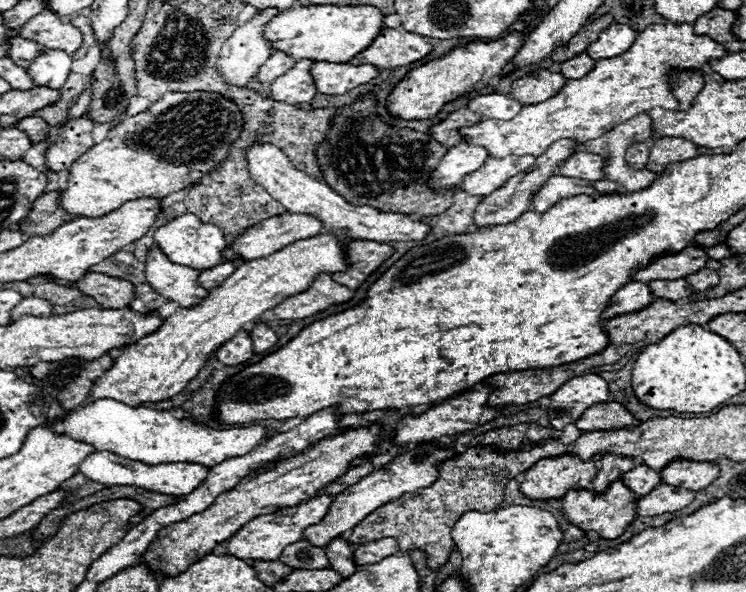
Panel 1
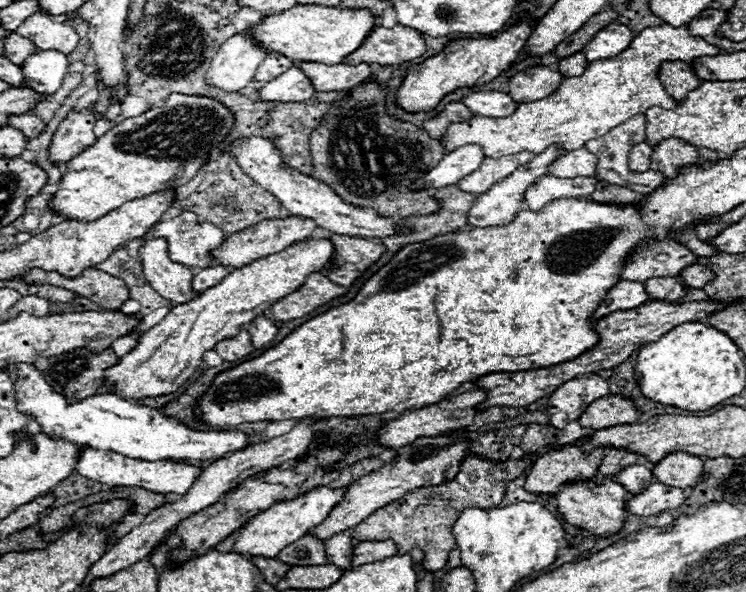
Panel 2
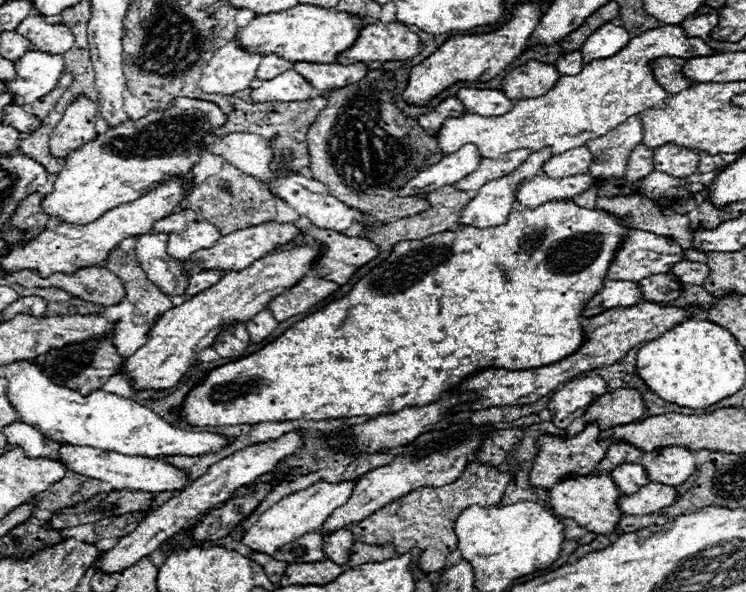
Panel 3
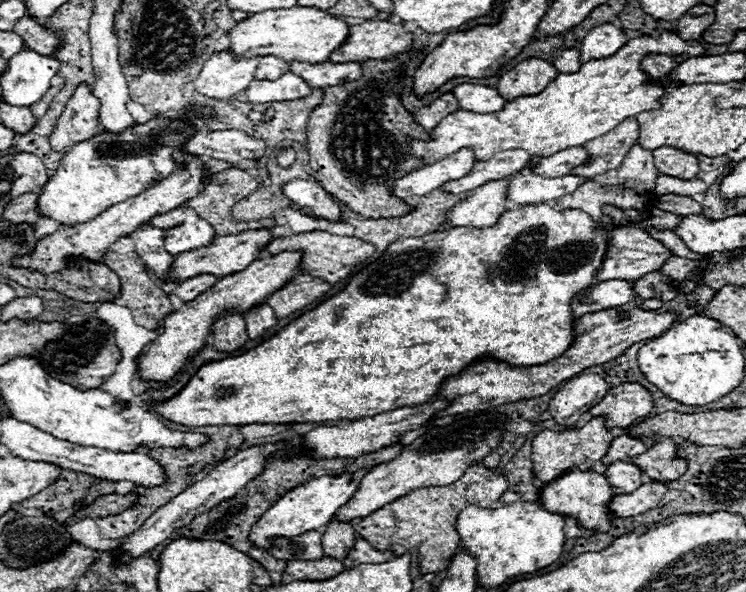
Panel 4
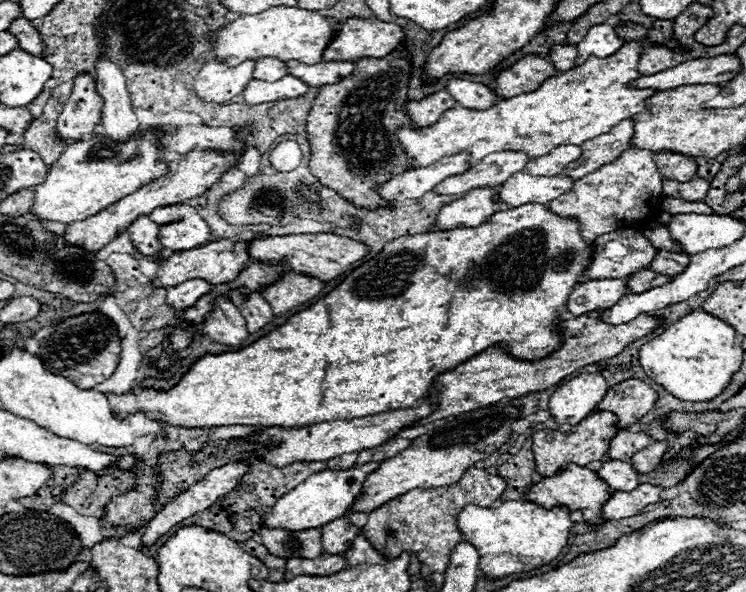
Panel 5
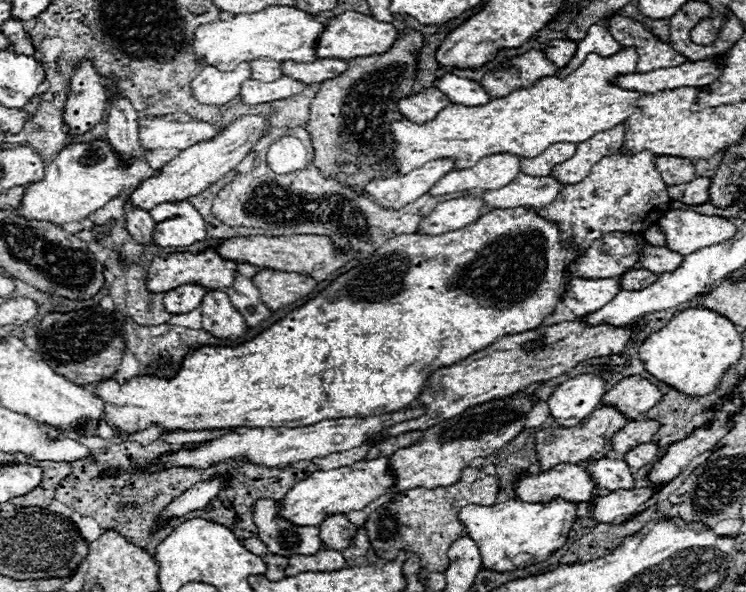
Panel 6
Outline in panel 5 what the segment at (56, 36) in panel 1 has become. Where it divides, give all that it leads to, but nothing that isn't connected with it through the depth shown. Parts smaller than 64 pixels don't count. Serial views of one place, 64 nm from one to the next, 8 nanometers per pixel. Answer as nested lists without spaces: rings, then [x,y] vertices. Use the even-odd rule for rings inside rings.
[[[24,18],[16,20],[16,24],[12,24],[12,28],[8,28],[16,38],[18,38],[18,44],[20,44],[20,50],[28,50],[32,54],[42,54],[44,52],[44,42],[38,34],[38,30]]]

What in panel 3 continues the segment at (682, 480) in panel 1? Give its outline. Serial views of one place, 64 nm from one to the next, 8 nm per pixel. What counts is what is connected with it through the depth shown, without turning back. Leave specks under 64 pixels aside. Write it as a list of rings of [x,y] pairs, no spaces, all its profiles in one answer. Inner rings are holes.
[[[664,448],[660,454],[644,454],[642,466],[646,468],[650,482],[680,486],[696,472],[696,458],[684,448]]]

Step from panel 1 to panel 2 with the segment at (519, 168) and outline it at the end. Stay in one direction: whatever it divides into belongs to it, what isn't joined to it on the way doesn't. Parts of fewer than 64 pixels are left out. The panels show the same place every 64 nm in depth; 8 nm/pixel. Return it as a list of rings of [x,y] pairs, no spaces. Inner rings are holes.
[[[520,152],[520,156],[504,156],[504,160],[484,158],[484,164],[476,172],[472,172],[472,176],[464,176],[464,180],[460,180],[458,186],[460,190],[470,194],[484,194],[494,184],[510,176],[516,168],[528,164],[532,158],[534,156],[530,152]]]

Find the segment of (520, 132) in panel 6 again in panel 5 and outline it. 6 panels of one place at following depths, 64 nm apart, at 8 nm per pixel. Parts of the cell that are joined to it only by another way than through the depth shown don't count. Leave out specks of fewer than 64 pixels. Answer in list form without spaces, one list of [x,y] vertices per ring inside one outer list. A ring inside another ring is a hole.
[[[634,40],[624,44],[616,56],[590,56],[576,70],[548,78],[538,90],[524,92],[514,98],[504,98],[488,110],[468,110],[456,104],[452,110],[444,112],[434,126],[422,128],[418,132],[400,128],[398,138],[412,158],[410,168],[430,166],[440,158],[456,152],[468,152],[472,156],[472,166],[478,164],[484,156],[504,150],[520,150],[530,158],[538,158],[558,146],[580,146],[586,140],[606,134],[620,120],[644,112],[642,102],[656,94],[656,90],[640,90],[630,86],[632,80],[640,78],[636,70],[640,54],[642,44]]]

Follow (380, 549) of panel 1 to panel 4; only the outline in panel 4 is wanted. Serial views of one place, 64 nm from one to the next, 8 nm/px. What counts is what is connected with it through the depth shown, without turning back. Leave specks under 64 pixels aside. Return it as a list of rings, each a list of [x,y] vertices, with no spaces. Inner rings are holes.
[[[356,540],[354,542],[354,546],[352,546],[352,550],[348,552],[348,558],[344,558],[344,566],[346,568],[354,568],[356,564],[378,564],[380,560],[392,560],[392,558],[396,558],[396,554],[394,552],[382,552],[382,550],[376,550],[376,548],[372,548],[366,540]]]

